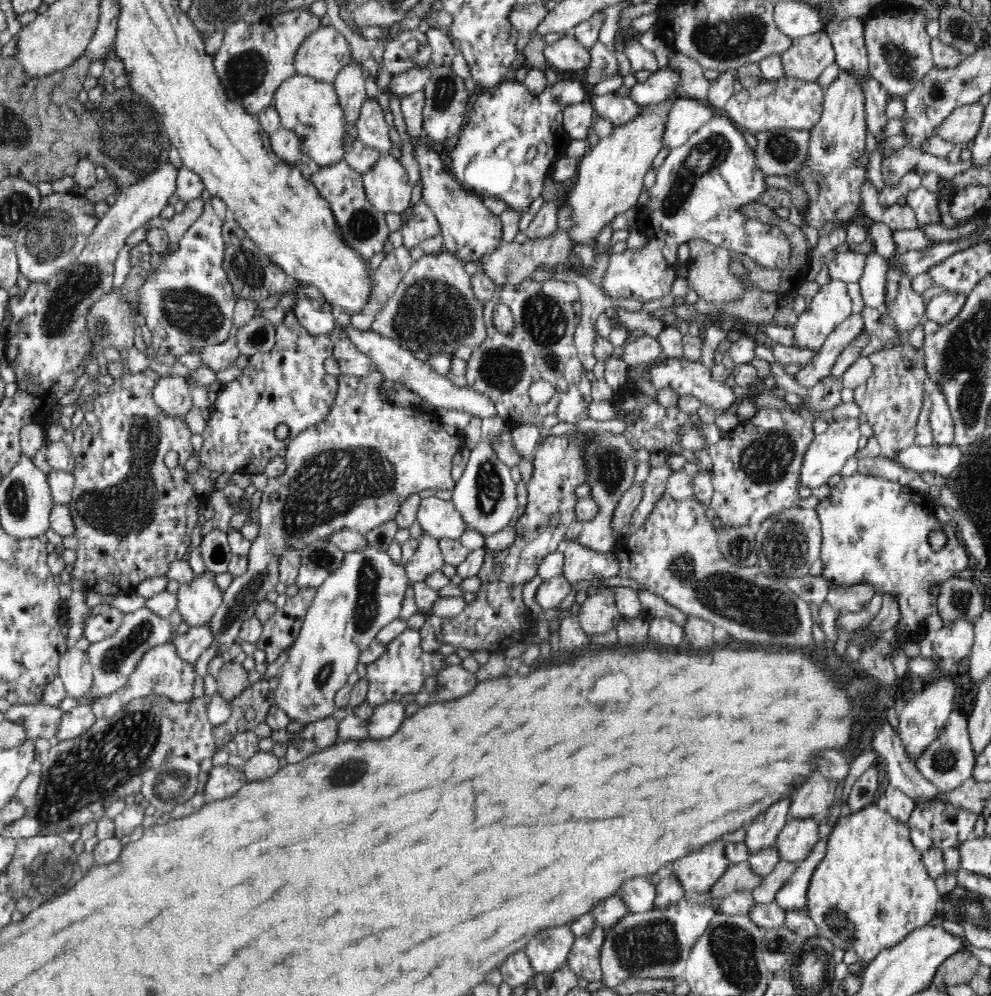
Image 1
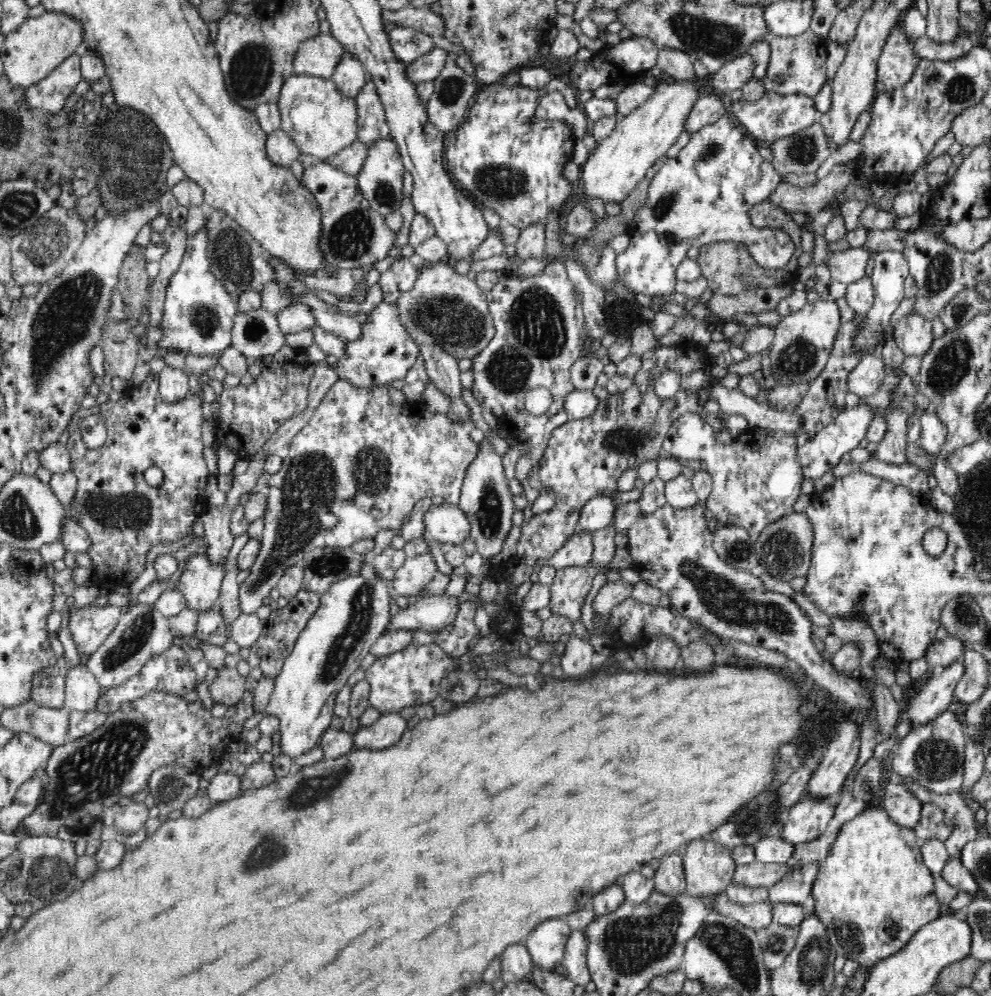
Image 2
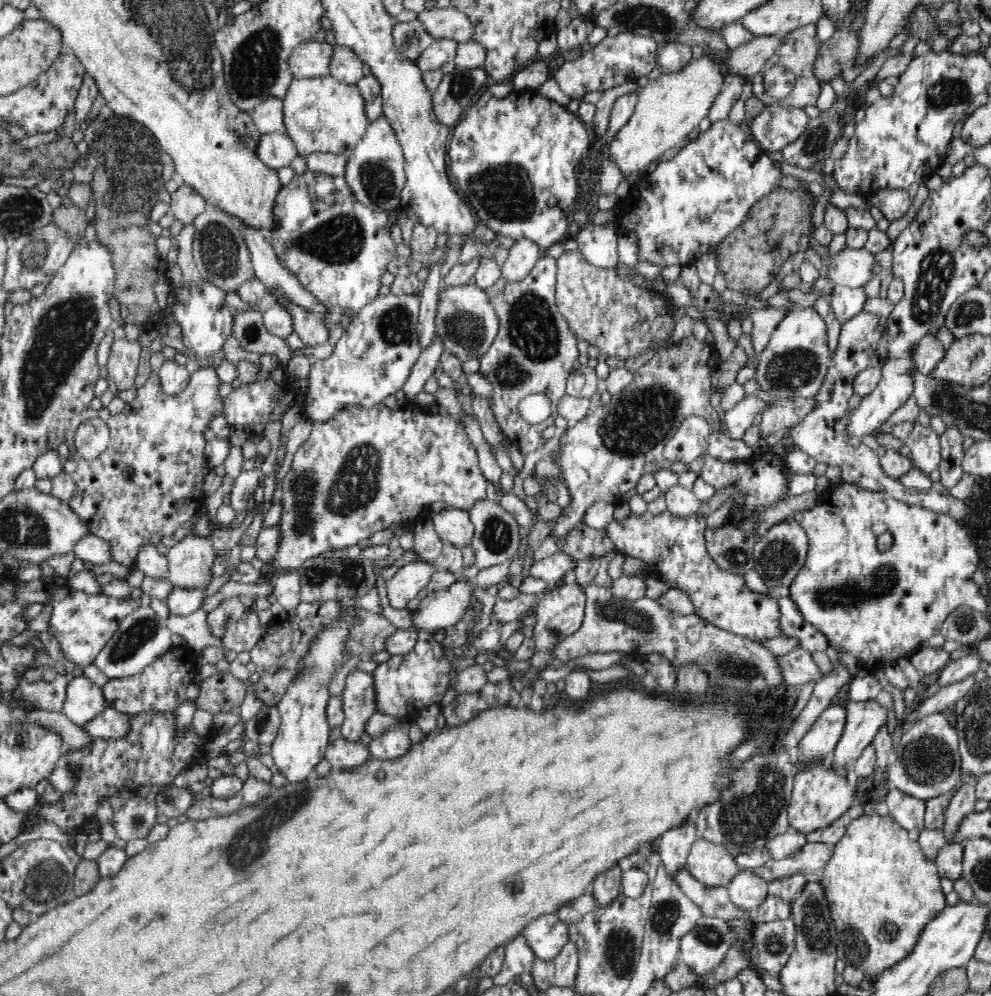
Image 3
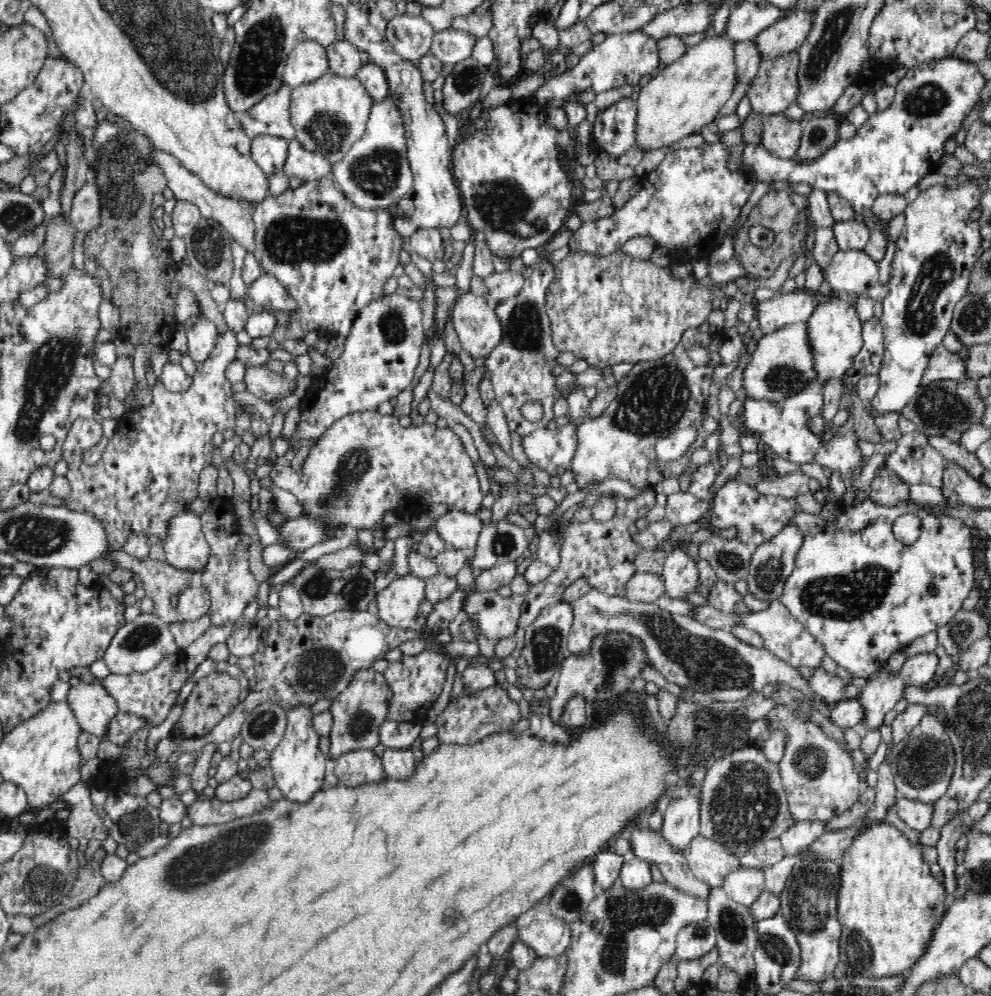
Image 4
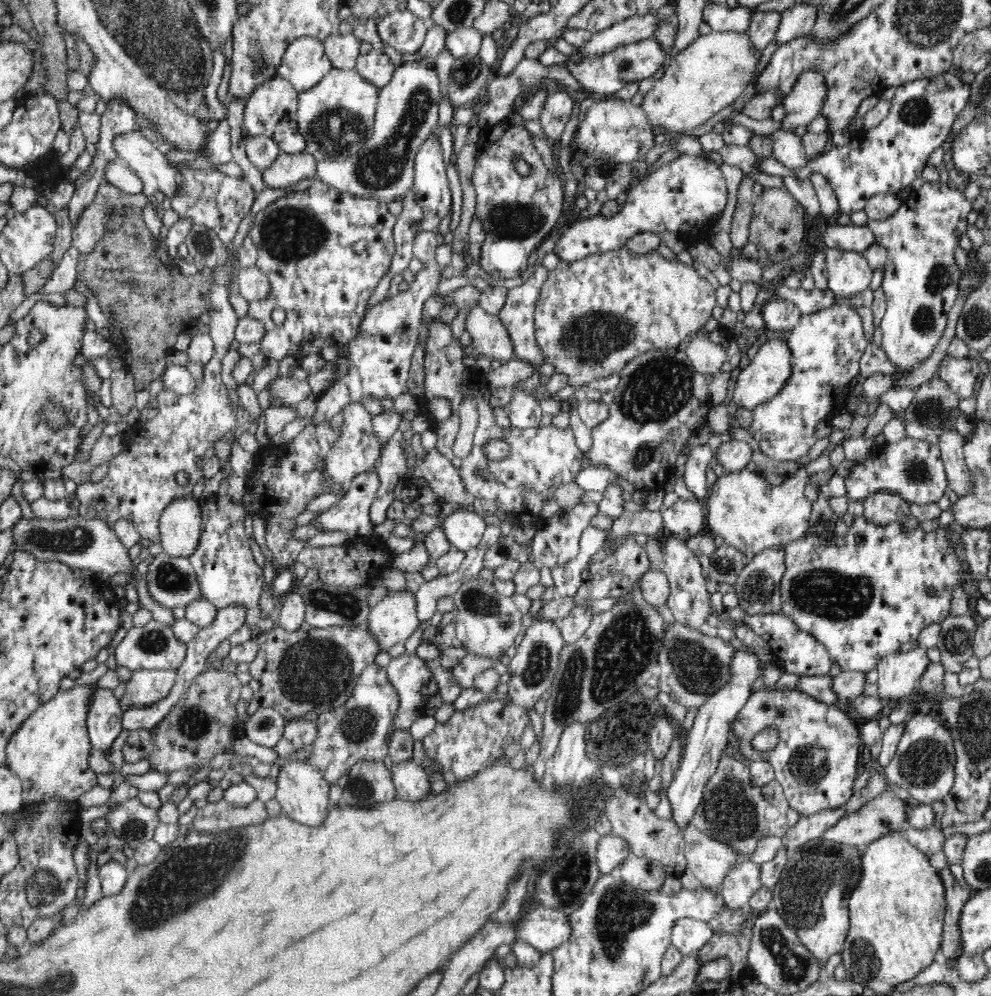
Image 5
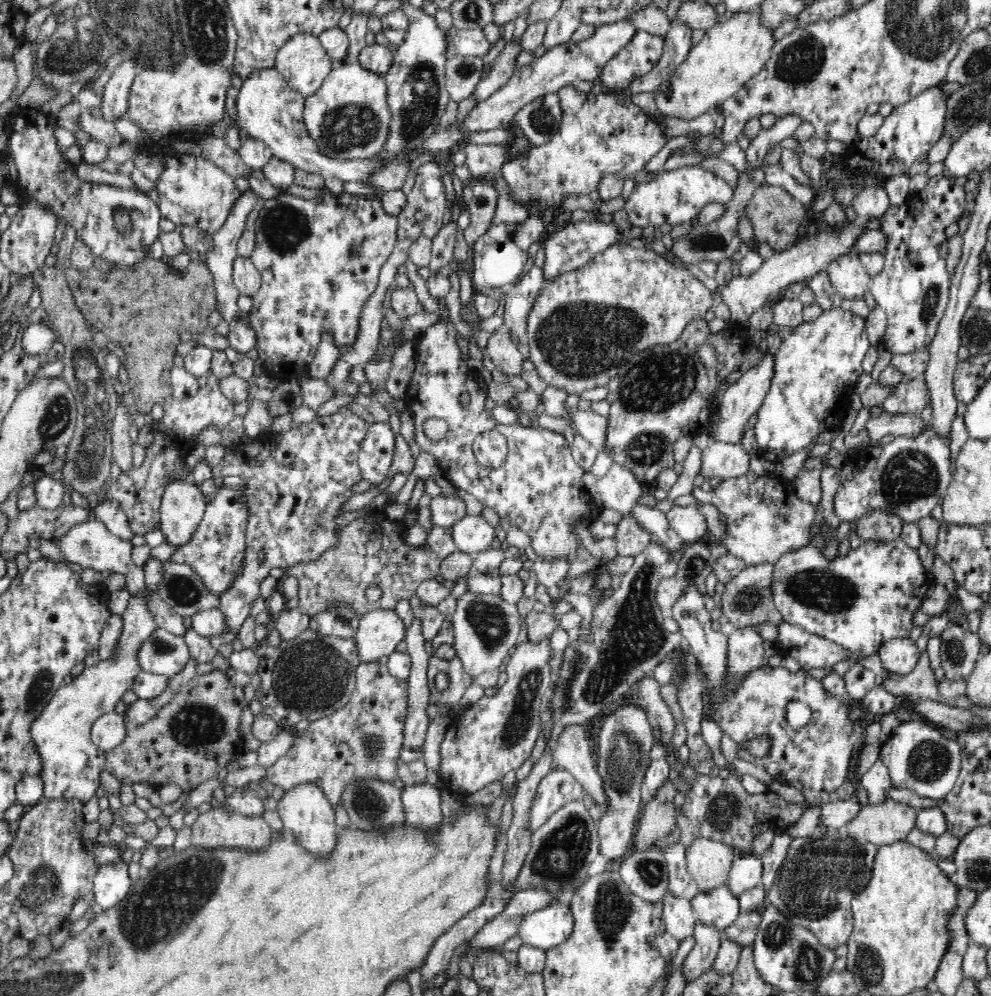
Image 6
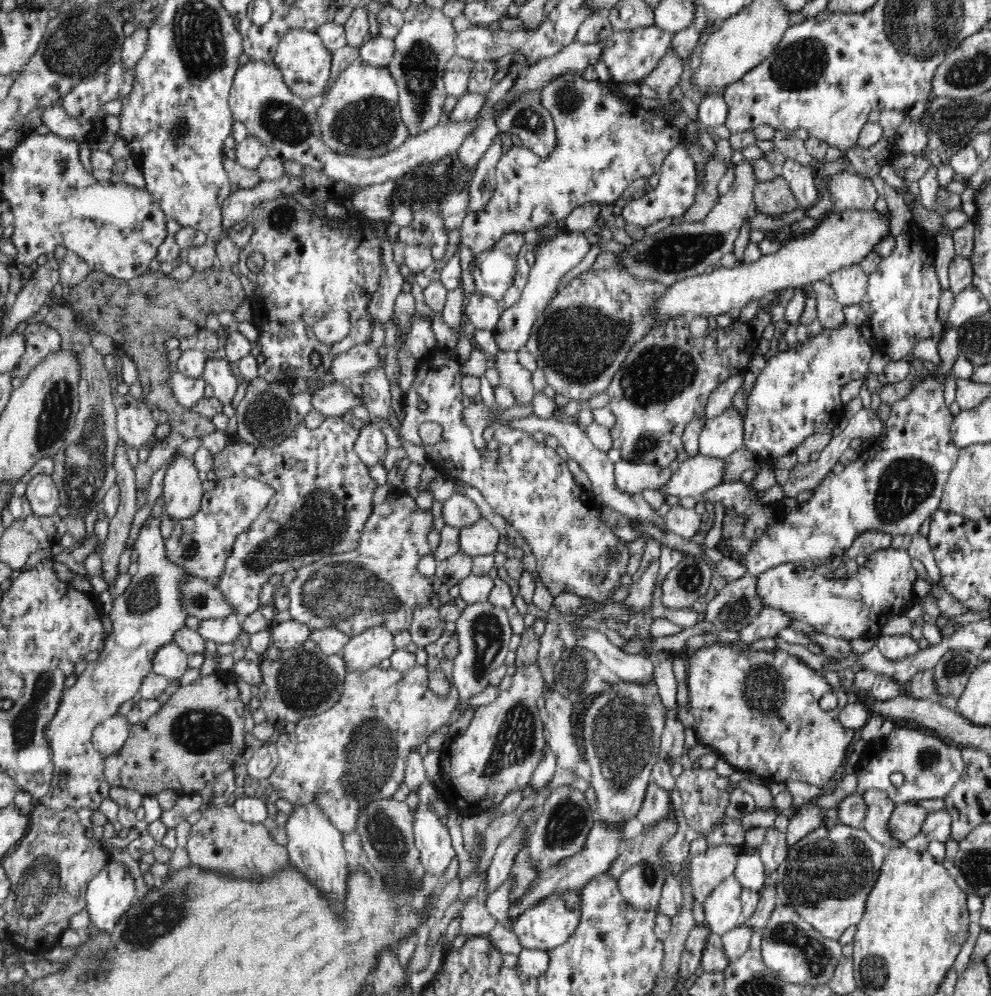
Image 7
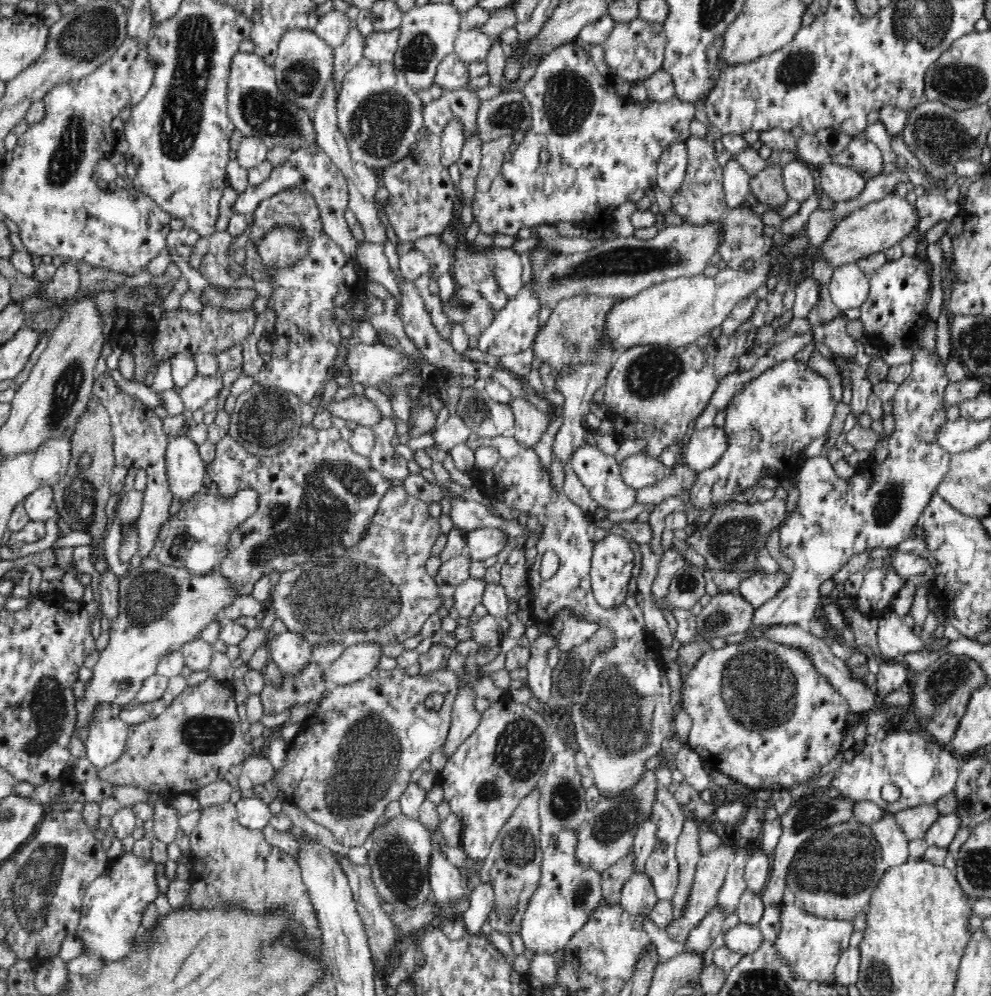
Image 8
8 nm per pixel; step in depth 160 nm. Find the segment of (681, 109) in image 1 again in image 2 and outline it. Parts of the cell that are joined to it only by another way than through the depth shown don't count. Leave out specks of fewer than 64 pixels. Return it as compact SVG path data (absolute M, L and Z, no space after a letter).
M714 94L700 96L690 107L688 114L684 117L683 131L688 134L695 133L706 124L717 121L725 113L722 99Z

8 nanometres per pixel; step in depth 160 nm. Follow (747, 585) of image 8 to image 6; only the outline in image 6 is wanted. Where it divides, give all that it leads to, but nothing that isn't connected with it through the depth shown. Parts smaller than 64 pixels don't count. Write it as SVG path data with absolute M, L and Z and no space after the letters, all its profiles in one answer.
M896 537L895 540L888 541L887 543L874 539L863 541L860 543L858 548L850 550L848 554L844 554L844 556L842 556L842 554L838 553L834 556L834 558L826 556L824 549L822 550L822 548L814 546L810 540L810 542L805 544L803 547L784 553L775 562L774 568L774 578L772 579L772 598L774 599L776 608L780 611L780 614L783 617L783 620L798 625L810 634L820 636L830 642L833 642L834 644L837 644L843 648L845 654L851 658L851 660L848 660L850 664L858 663L860 660L866 660L870 658L870 656L879 654L880 647L882 647L884 643L887 643L888 640L908 639L910 634L912 634L912 630L916 628L916 624L914 624L914 614L920 610L920 604L924 602L924 598L926 598L928 590L932 588L930 575L928 574L928 570L922 567L922 558L920 558L918 550L916 550L916 548L910 548L910 546L908 546L908 544L906 544L906 542L904 542L904 540L900 537Z

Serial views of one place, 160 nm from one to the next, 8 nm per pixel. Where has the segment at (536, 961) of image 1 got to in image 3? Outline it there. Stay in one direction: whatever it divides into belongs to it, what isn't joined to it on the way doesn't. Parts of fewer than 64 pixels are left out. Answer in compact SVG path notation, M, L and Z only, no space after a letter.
M557 913L543 914L528 924L521 935L536 959L552 960L569 941L569 928Z

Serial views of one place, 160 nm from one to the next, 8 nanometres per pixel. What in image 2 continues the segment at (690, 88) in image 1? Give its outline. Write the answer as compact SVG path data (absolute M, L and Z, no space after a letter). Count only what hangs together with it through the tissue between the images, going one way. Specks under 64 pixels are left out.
M670 47L659 49L657 65L664 73L672 76L676 81L698 84L694 60L685 52L677 51Z

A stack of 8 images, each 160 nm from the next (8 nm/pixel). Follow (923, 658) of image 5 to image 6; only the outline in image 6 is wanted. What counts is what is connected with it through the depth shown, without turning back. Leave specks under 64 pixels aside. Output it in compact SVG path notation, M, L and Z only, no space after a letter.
M912 639L888 640L879 650L879 657L890 679L900 678L912 672L920 660L921 650Z

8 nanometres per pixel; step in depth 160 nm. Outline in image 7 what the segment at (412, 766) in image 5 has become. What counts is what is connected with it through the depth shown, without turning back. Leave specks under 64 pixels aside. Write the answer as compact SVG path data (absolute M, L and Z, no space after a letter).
M421 804L413 815L413 834L422 870L441 877L456 856L450 833L430 805Z

